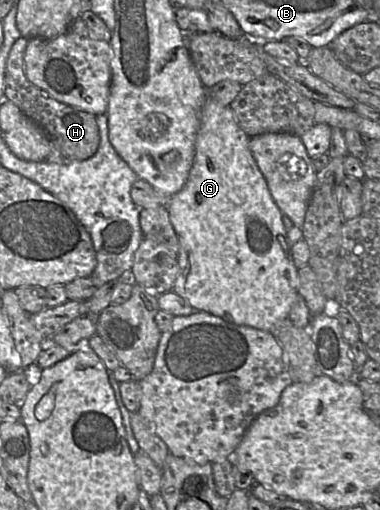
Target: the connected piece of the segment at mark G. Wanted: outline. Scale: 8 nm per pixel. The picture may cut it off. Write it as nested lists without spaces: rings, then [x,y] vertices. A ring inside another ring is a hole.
[[[208,97],[204,103],[200,126],[195,140],[195,156],[188,179],[183,188],[168,198],[167,211],[179,241],[179,272],[172,291],[185,299],[196,311],[206,312],[239,326],[272,331],[282,320],[288,318],[292,305],[299,296],[298,269],[294,264],[287,231],[279,210],[269,191],[266,179],[258,168],[249,148],[250,137],[239,127],[230,106],[222,106]]]

